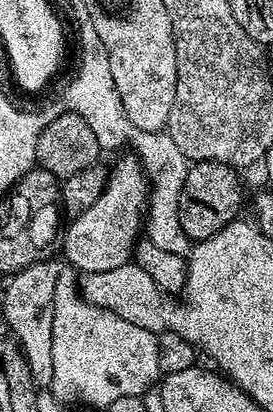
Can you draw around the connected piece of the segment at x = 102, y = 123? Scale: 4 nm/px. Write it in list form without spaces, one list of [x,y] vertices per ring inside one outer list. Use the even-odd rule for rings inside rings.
[[[96,37],[96,46],[88,46],[88,42],[82,44],[80,60],[73,80],[64,84],[66,94],[61,96],[60,102],[41,105],[37,109],[36,118],[44,118],[44,122],[40,122],[41,130],[67,110],[81,115],[86,120],[87,126],[93,129],[94,136],[98,137],[98,144],[102,150],[132,146],[135,157],[139,158],[145,174],[149,177],[149,206],[145,213],[144,225],[148,237],[152,243],[157,244],[158,248],[165,249],[166,252],[187,255],[191,251],[192,241],[182,231],[182,224],[179,223],[178,201],[182,185],[186,182],[190,160],[166,130],[146,132],[145,129],[134,128],[122,106],[122,98],[118,94],[118,88],[115,87],[114,76],[111,75],[109,56],[99,37]]]

